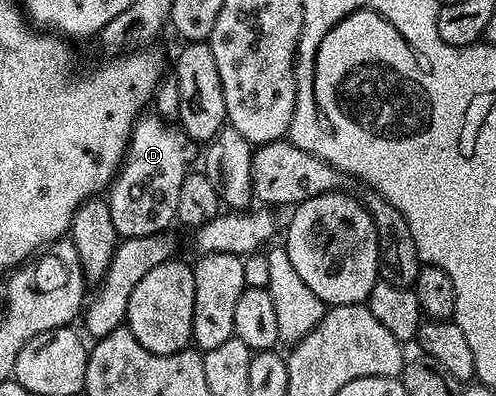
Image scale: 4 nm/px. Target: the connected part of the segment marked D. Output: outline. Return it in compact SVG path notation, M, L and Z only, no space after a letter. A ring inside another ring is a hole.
M147 114L136 121L124 162L107 192L113 226L120 239L149 237L150 234L166 231L176 221L178 191L195 151L195 142L161 116Z

